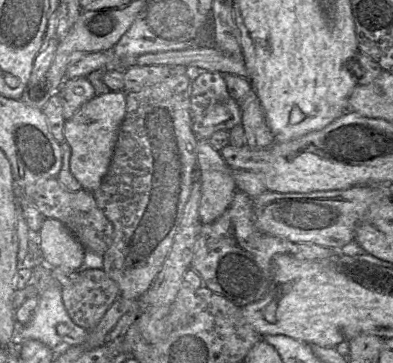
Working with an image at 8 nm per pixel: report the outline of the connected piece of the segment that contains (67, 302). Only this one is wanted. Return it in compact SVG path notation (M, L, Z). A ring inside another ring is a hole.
M87 269L78 273L76 282L62 287L62 300L72 320L90 330L103 318L120 297L117 284L103 269Z

